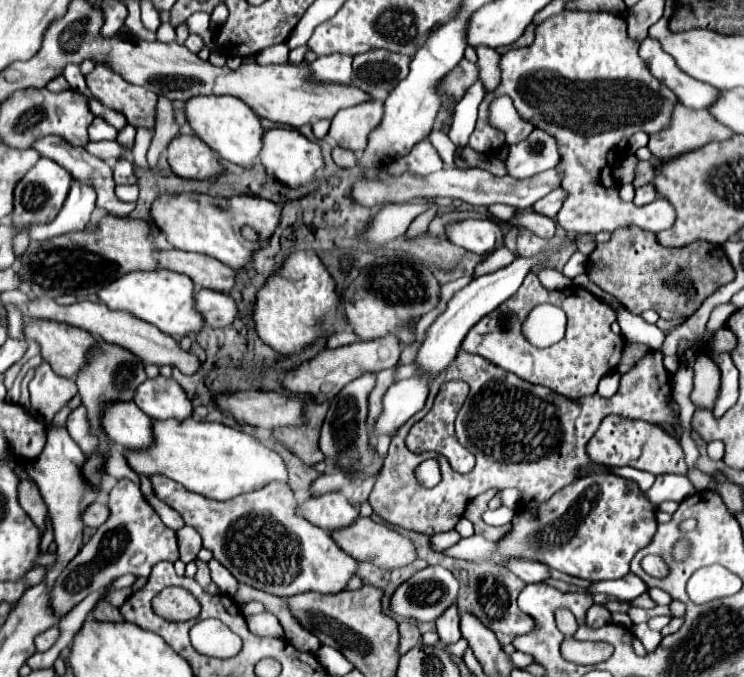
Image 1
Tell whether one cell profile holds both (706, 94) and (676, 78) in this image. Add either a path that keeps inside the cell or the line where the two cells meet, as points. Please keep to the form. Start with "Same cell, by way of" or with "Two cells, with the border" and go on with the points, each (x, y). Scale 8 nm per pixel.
Same cell, by way of (691, 87)

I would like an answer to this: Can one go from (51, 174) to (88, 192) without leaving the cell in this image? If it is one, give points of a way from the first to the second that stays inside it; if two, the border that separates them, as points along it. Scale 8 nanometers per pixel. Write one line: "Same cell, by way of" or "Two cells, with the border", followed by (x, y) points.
Two cells, with the border (30, 241), (28, 229), (33, 224), (52, 222), (57, 217), (69, 195), (74, 179)

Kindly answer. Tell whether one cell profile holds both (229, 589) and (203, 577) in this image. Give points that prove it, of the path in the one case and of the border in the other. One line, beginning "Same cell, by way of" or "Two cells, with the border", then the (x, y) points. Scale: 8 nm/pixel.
Two cells, with the border (208, 564), (212, 579), (217, 583), (220, 593)

